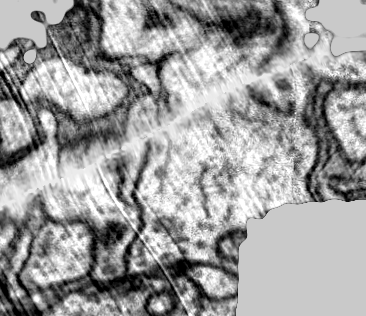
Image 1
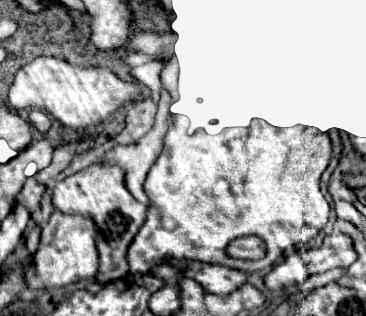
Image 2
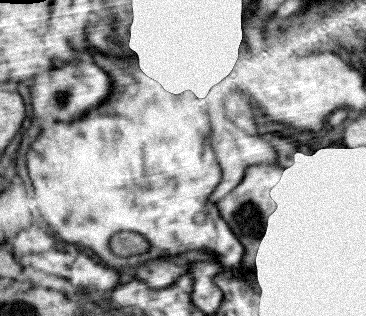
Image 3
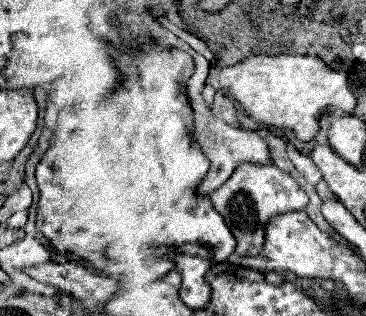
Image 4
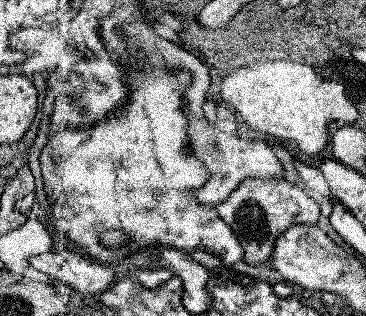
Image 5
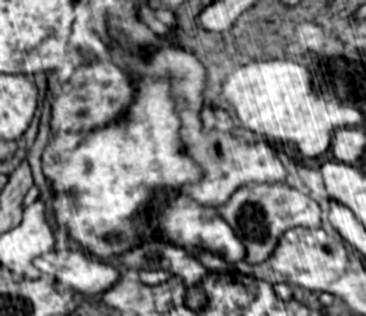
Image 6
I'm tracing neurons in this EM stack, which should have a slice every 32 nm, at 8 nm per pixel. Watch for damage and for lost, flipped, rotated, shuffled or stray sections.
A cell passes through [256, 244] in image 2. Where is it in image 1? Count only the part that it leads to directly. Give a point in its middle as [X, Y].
[233, 246]

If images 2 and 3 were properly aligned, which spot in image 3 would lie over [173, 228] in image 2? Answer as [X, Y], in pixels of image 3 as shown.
[196, 223]

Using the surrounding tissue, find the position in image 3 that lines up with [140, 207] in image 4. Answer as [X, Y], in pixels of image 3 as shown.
[154, 213]

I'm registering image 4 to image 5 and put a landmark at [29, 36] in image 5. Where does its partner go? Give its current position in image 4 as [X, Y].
[34, 44]

